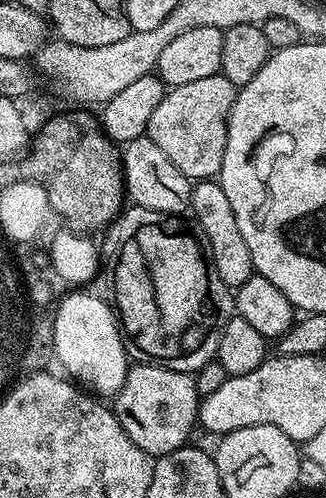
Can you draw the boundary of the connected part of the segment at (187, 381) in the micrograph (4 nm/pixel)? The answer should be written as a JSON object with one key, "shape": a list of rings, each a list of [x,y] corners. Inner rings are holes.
{"shape":[[[132,364],[129,365],[125,383],[114,396],[114,409],[126,436],[130,436],[142,452],[159,456],[180,449],[191,439],[188,437],[192,429],[198,426],[201,401],[193,375],[167,370],[164,366]]]}

